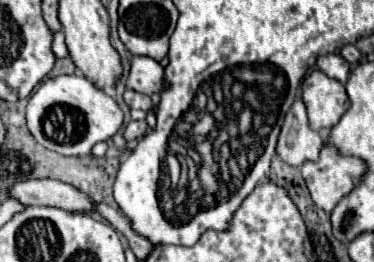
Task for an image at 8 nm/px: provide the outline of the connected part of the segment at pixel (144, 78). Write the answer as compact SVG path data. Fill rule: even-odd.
M130 57L130 73L126 87L144 95L152 95L164 89L164 69L150 57Z

